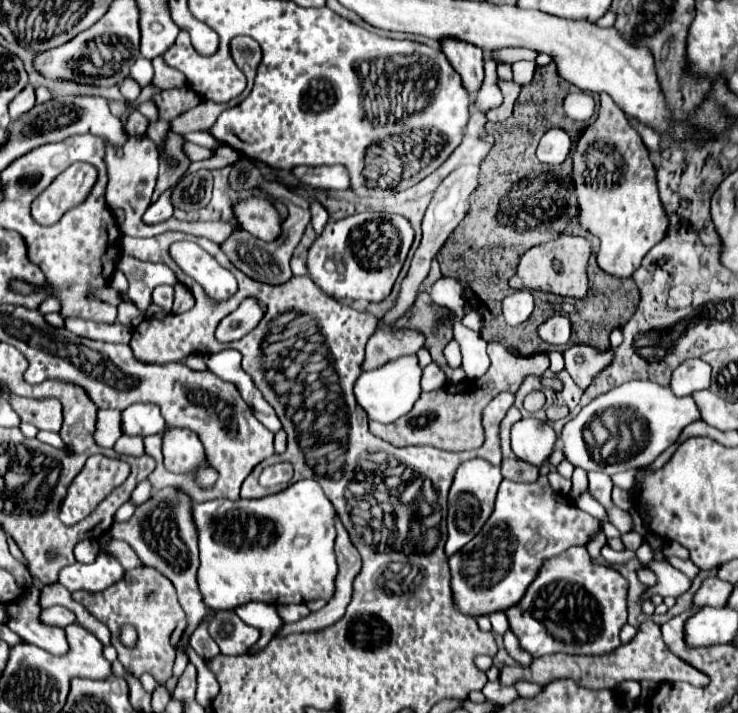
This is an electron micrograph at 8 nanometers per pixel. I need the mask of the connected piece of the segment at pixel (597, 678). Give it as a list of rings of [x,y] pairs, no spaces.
[[[644,621],[638,629],[638,635],[626,643],[620,645],[616,651],[602,655],[602,657],[576,657],[576,655],[564,655],[564,653],[556,653],[556,655],[544,655],[534,659],[534,663],[530,667],[502,667],[500,671],[500,683],[502,685],[514,685],[516,681],[534,681],[540,685],[548,685],[550,681],[556,679],[574,679],[584,687],[594,687],[594,689],[614,689],[624,681],[686,681],[694,687],[704,687],[708,685],[708,677],[694,669],[692,665],[688,665],[686,661],[682,661],[680,657],[672,655],[668,651],[668,647],[664,645],[662,637],[660,637],[660,627],[654,621]]]

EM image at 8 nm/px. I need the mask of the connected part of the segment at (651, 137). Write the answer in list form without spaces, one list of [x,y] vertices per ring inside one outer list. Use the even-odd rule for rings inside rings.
[[[626,115],[626,118],[631,123],[633,127],[640,134],[642,141],[646,147],[653,152],[662,151],[662,147],[660,147],[660,136],[654,132],[652,129],[646,127],[642,123],[640,123],[637,119]]]

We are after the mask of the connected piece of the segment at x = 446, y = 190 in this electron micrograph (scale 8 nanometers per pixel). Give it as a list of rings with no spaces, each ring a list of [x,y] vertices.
[[[462,165],[458,169],[454,169],[444,181],[442,185],[438,187],[438,191],[434,193],[434,199],[432,203],[428,205],[426,209],[426,215],[424,215],[424,221],[422,221],[422,241],[412,257],[412,265],[402,281],[402,287],[400,287],[400,293],[396,297],[396,303],[390,311],[386,311],[386,315],[382,319],[378,319],[378,329],[380,327],[386,327],[390,323],[394,323],[398,317],[402,317],[414,303],[416,295],[418,295],[418,287],[422,283],[422,279],[428,275],[430,271],[430,261],[434,259],[434,255],[440,251],[440,247],[444,245],[444,241],[448,239],[448,235],[458,227],[458,223],[464,219],[466,211],[468,211],[468,197],[472,195],[472,191],[478,188],[480,177],[480,165]]]

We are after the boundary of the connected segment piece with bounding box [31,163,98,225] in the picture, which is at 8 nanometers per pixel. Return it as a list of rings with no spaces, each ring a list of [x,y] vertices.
[[[72,163],[33,201],[33,218],[49,225],[57,223],[66,211],[84,203],[96,179],[96,167],[92,167],[90,163]]]

